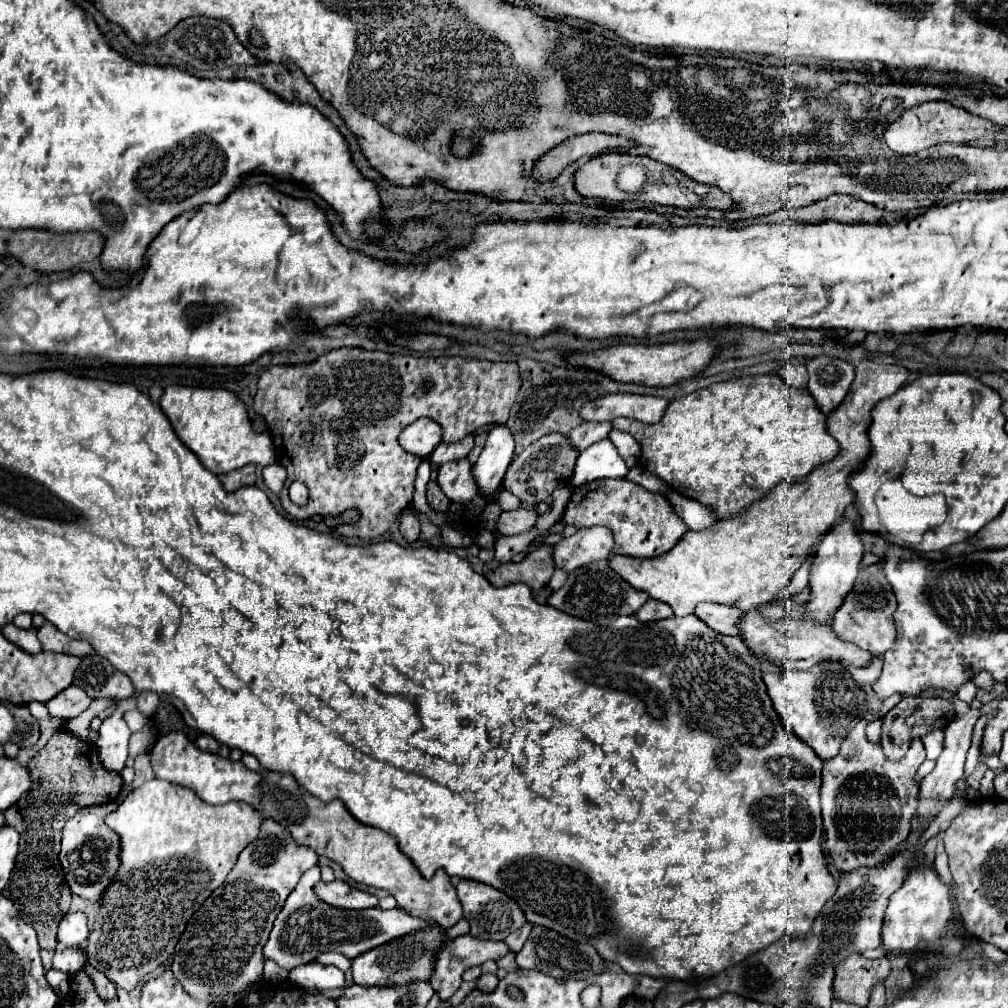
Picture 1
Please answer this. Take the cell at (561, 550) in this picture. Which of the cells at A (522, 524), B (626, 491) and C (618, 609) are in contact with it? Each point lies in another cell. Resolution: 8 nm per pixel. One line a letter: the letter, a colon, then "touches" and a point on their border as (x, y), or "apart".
A: apart
B: touches (605, 527)
C: touches (587, 564)

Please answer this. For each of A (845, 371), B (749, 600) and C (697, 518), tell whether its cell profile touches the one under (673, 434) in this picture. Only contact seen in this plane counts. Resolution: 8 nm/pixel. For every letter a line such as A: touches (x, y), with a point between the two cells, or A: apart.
A: touches (815, 402)
B: touches (791, 478)
C: touches (697, 502)

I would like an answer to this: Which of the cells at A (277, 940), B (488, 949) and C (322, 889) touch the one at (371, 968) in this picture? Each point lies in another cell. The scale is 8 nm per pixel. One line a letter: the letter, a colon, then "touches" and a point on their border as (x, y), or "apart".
A: touches (393, 940)
B: touches (434, 958)
C: apart

